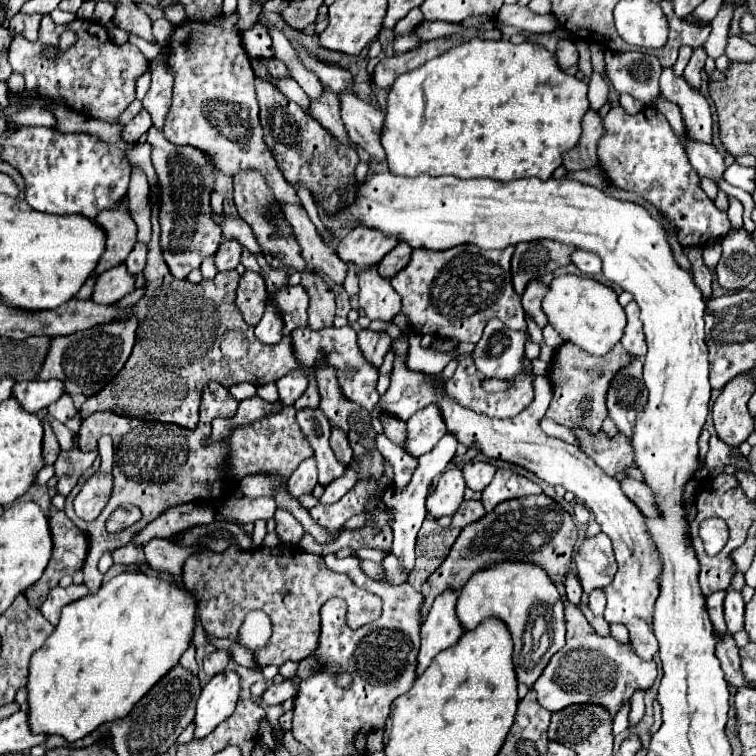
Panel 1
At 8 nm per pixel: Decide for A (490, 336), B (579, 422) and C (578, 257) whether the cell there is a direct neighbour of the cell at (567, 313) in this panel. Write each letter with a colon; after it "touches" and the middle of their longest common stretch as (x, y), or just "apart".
A: apart
B: touches (589, 352)
C: touches (591, 275)

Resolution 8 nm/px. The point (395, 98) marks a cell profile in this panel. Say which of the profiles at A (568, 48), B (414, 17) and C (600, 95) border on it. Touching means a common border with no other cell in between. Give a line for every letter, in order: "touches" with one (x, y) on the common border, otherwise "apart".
A: touches (558, 63)
B: apart
C: touches (587, 97)

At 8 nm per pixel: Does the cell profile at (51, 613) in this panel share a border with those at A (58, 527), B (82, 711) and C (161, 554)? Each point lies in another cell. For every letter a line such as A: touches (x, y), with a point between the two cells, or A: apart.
A: touches (47, 594)
B: touches (66, 605)
C: apart

